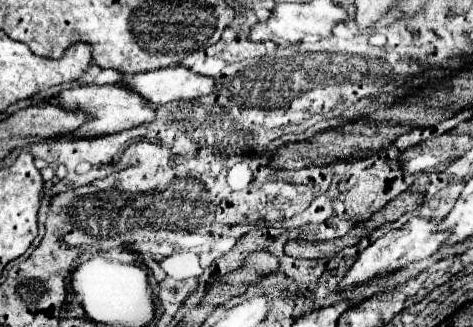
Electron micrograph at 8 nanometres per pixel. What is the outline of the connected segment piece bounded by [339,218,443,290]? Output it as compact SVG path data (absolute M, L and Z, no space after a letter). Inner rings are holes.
M411 218L407 224L403 224L399 230L391 230L387 232L383 238L379 238L375 244L371 244L369 248L365 248L359 258L355 260L355 264L351 266L351 270L347 272L347 276L343 278L343 282L339 284L339 290L349 290L353 286L365 284L371 278L379 278L379 276L389 276L417 260L429 258L431 254L435 254L441 244L443 244L443 234L437 234L437 220L425 220L425 218Z

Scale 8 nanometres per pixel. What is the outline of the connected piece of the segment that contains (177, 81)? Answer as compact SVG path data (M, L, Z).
M167 66L163 70L133 74L127 76L123 84L147 98L147 102L151 102L153 106L207 96L215 90L213 78L195 74L185 66Z

